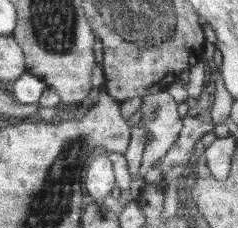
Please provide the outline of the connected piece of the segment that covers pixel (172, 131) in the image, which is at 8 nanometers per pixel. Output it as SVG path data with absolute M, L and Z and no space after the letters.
M168 92L152 93L142 98L140 124L146 128L150 136L141 166L141 176L146 178L153 164L166 156L178 140L184 124L182 124L182 117L178 114L179 103Z

